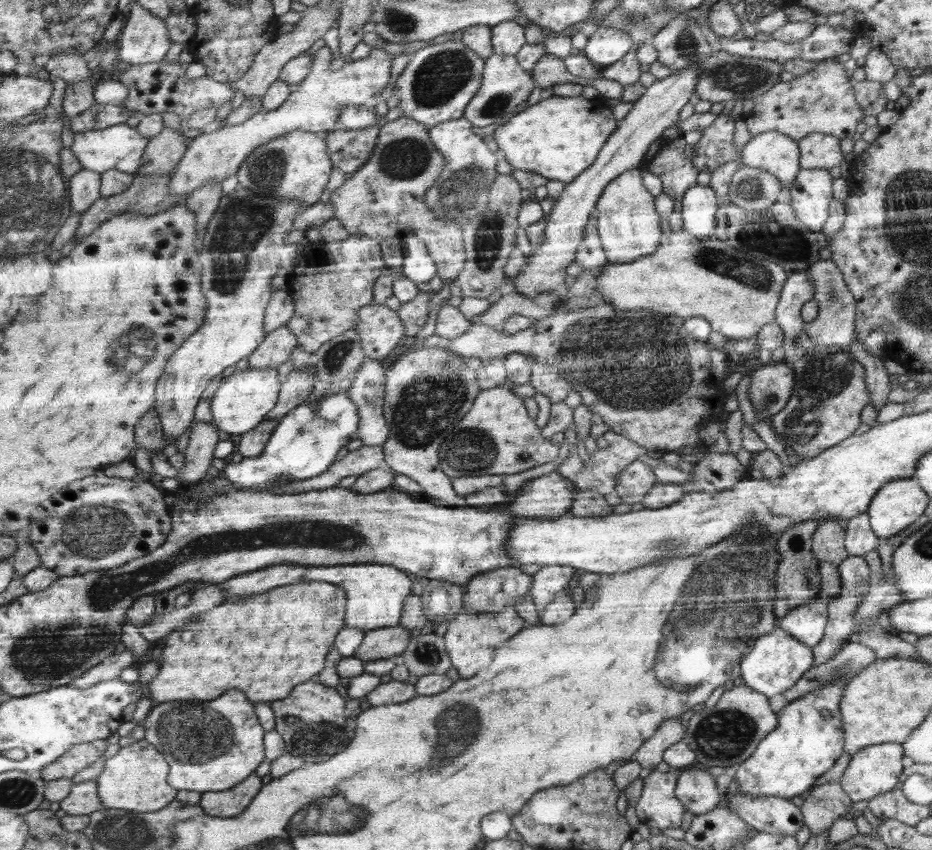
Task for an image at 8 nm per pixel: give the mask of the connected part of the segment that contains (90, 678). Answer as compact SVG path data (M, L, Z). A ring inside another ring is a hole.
M126 649L122 654L115 654L102 662L102 664L98 664L97 667L86 672L86 675L70 684L70 686L86 689L108 680L116 680L122 676L122 672L126 668L136 666L136 659L133 652Z

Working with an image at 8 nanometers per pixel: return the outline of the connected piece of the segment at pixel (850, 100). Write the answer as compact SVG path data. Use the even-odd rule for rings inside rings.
M837 60L816 62L816 67L792 81L780 81L762 96L743 101L742 119L752 136L768 131L785 133L799 141L810 133L824 133L843 138L857 137L856 126L865 114L855 99L854 82L844 65Z

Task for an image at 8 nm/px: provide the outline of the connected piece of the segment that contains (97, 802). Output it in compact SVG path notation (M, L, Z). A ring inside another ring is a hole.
M97 778L74 785L68 798L61 803L61 808L68 815L93 815L104 808L104 801L100 793L100 784Z

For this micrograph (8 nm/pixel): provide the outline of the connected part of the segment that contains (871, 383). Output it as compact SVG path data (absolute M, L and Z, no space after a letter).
M855 339L850 343L849 350L853 357L864 367L864 381L872 394L873 406L880 412L884 409L890 396L890 380L881 357L873 356L866 351L865 346Z

